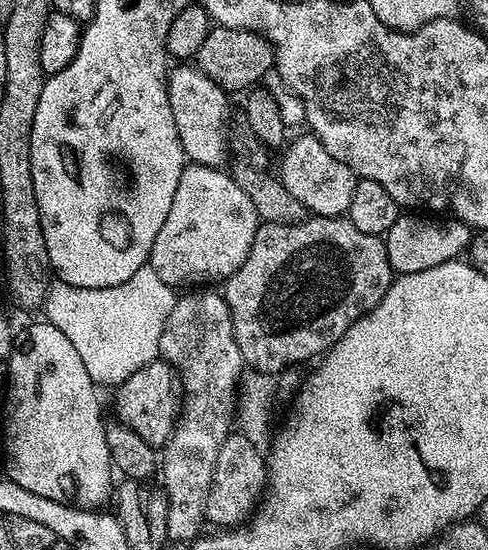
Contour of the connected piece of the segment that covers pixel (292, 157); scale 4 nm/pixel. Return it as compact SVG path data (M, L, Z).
M305 136L296 138L294 142L291 140L285 146L287 149L282 157L281 183L293 198L304 205L307 214L316 217L340 217L349 214L352 191L356 191L359 178L355 177L351 169L344 167L340 159L332 159L318 137Z

